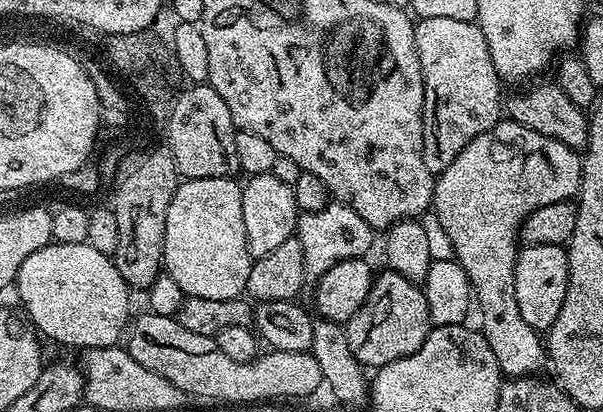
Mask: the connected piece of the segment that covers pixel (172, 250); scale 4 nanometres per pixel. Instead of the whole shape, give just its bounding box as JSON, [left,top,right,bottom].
[164,178,253,298]

